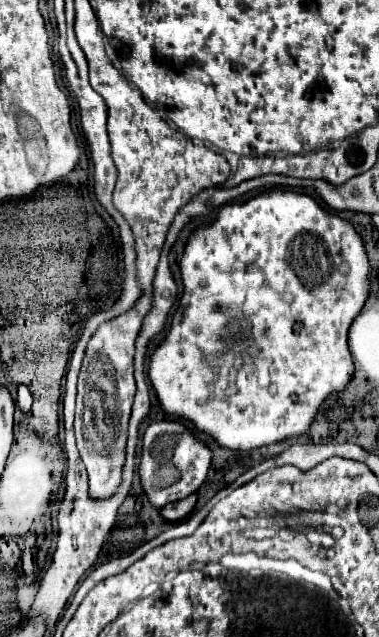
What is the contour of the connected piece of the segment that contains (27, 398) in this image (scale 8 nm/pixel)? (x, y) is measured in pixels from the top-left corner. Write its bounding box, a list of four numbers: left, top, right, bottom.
[17,385,31,413]

